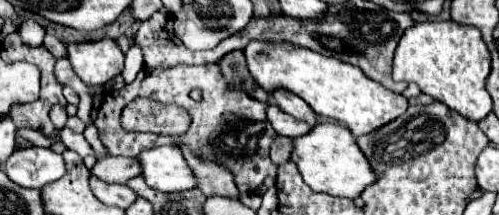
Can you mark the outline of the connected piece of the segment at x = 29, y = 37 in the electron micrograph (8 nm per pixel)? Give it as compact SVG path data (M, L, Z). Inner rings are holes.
M34 19L25 20L17 33L26 44L31 44L32 47L43 44L45 30Z

